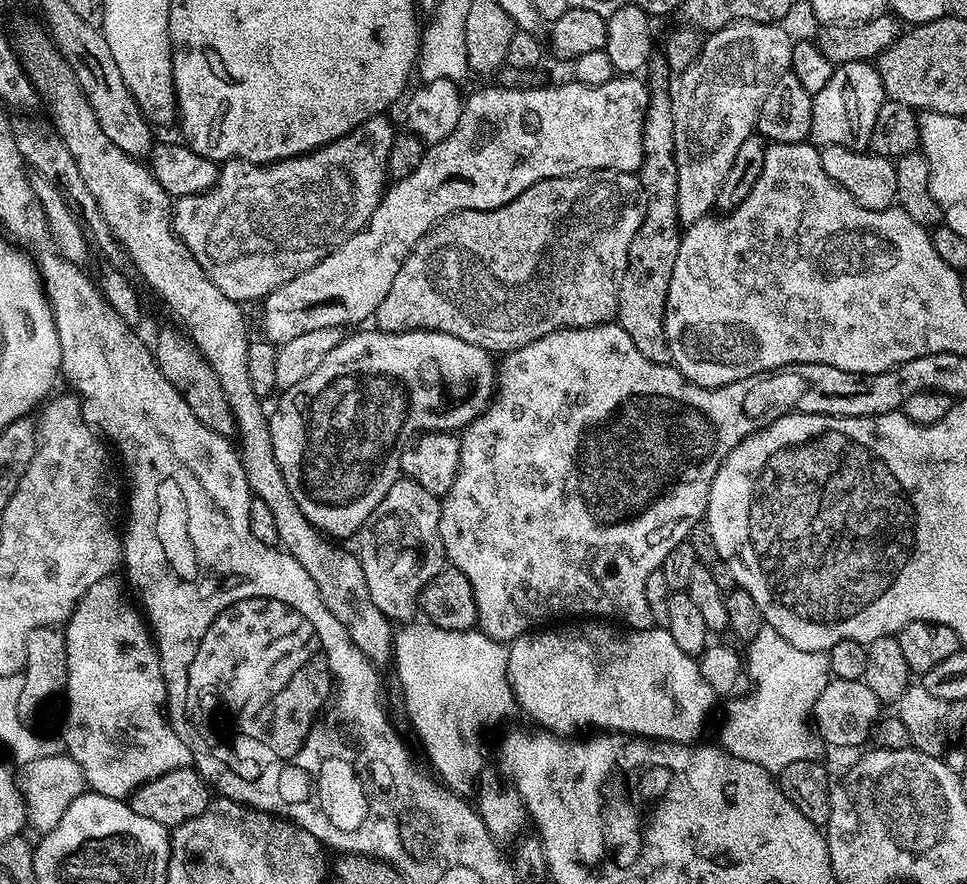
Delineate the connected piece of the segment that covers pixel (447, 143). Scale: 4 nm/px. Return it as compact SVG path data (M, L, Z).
M616 74L613 75L611 80L603 82L602 85L584 85L570 82L570 84L556 84L553 88L541 86L528 89L506 89L499 86L491 86L492 88L484 88L481 92L474 93L470 98L468 96L463 101L461 117L458 119L458 124L454 127L453 132L444 140L433 143L425 151L422 162L418 162L418 170L414 170L414 174L395 181L385 191L384 197L378 202L378 206L374 210L374 214L370 214L370 218L362 230L358 230L350 238L346 238L346 242L342 242L342 246L338 246L333 252L326 254L326 258L322 258L322 262L318 262L314 266L310 266L310 270L290 278L290 282L278 286L272 293L264 297L262 301L264 309L260 312L260 328L264 331L261 332L263 339L271 340L273 344L279 346L290 342L290 338L298 338L298 334L307 334L310 330L326 330L327 328L344 330L347 329L347 324L360 326L364 324L362 323L363 320L371 321L376 315L382 298L386 298L386 294L390 294L390 285L394 283L394 274L398 274L398 270L402 270L402 262L406 262L406 258L412 253L417 242L438 221L454 215L455 212L461 212L462 210L494 210L498 206L506 206L510 202L514 202L514 198L518 198L518 194L522 194L527 188L534 186L534 182L539 180L549 180L559 176L574 176L581 172L597 172L600 168L613 168L619 172L631 172L633 174L639 173L642 166L642 158L644 157L642 138L644 137L644 119L648 109L648 86L643 79L640 79L641 77L636 74Z

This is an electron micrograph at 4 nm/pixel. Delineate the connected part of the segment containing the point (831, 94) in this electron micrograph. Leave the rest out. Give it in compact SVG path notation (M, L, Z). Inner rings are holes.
M863 60L833 67L830 82L826 82L823 90L818 90L818 94L812 97L811 143L820 148L846 146L857 150L867 149L870 134L874 134L874 121L885 99L882 78L875 63Z

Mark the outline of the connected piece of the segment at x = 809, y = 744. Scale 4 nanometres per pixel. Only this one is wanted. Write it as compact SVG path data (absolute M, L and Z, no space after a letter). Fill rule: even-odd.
M767 626L758 630L753 640L747 641L746 648L746 676L750 681L750 691L729 703L732 705L729 706L728 713L724 716L724 725L720 728L719 747L734 758L742 758L742 762L754 762L754 766L762 766L762 770L773 774L779 774L794 762L820 760L826 748L817 735L812 719L819 694L833 679L827 652L798 650L798 646L790 646L790 642L786 642L786 638L778 634L778 630Z

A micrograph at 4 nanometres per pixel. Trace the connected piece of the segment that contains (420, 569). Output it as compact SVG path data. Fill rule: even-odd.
M399 478L394 482L394 486L390 486L390 490L386 494L386 498L382 498L382 502L378 502L378 506L375 508L375 510L372 511L370 518L365 522L363 526L361 526L358 535L355 537L354 543L357 544L357 548L354 548L354 554L356 557L358 557L358 559L360 559L360 565L366 574L366 586L370 586L370 598L374 598L374 606L378 606L378 610L382 610L382 614L386 614L386 618L388 620L391 620L393 622L399 622L399 620L402 620L400 622L411 621L413 617L415 617L412 615L415 613L417 614L418 612L418 601L420 595L422 595L424 592L424 588L428 583L430 583L431 580L435 580L437 574L439 574L439 572L441 572L441 570L446 567L446 557L444 555L444 547L442 546L442 538L440 537L440 505L441 501L438 499L438 497L436 497L434 494L430 494L430 490L422 490L422 486L418 486L418 482L414 482L413 480L409 480L407 478Z

